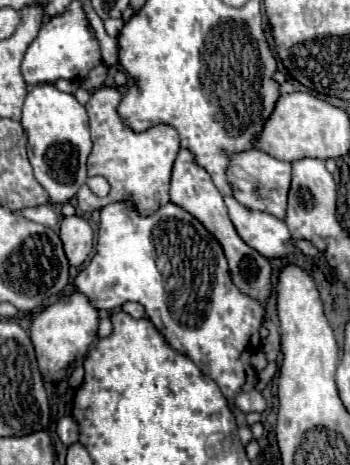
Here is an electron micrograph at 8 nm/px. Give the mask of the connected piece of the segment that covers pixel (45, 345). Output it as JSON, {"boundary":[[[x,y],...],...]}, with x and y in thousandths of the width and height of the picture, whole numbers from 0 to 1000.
{"boundary":[[[223,628],[154,649],[149,658],[120,667],[97,684],[97,692],[86,701],[86,727],[91,727],[97,753],[103,753],[109,787],[114,787],[126,817],[137,817],[149,800],[183,796],[206,778],[217,778],[223,770],[240,770],[251,761],[257,740],[274,727],[280,688],[286,688],[280,667],[257,654],[257,645],[240,632],[223,632]]]}

